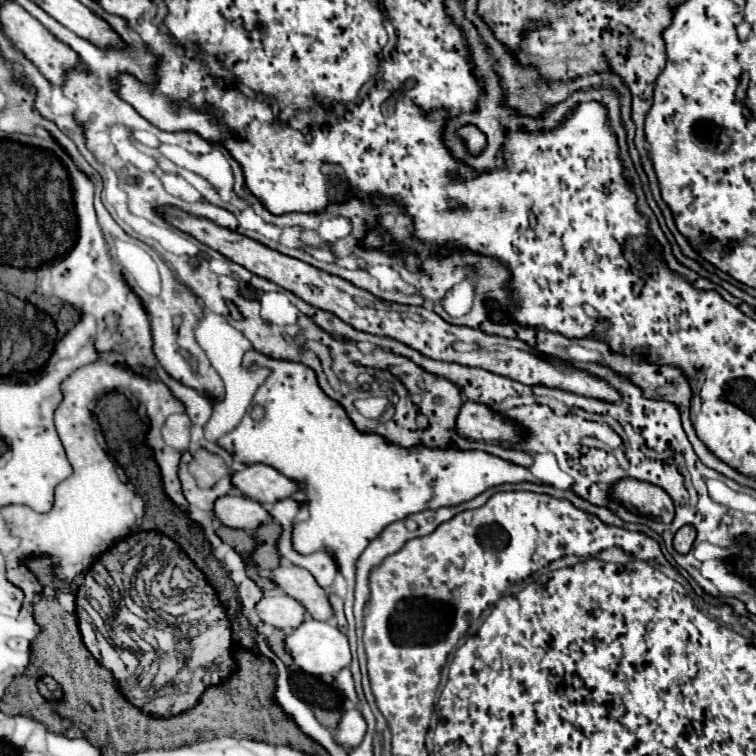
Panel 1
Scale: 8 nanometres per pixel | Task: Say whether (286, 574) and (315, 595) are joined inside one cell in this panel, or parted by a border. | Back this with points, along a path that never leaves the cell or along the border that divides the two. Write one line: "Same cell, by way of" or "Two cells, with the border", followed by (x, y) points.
Same cell, by way of (301, 586)

